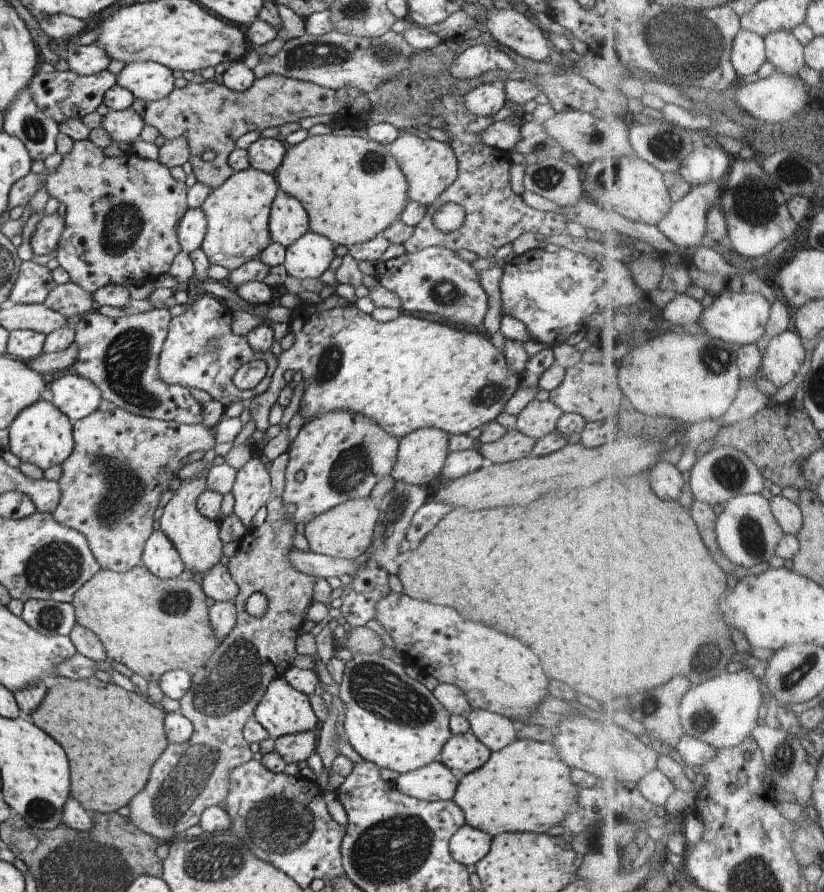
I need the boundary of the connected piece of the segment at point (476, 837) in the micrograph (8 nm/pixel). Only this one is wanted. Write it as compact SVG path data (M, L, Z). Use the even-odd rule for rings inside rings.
M464 824L452 835L449 852L456 862L470 866L488 854L491 839L486 831Z

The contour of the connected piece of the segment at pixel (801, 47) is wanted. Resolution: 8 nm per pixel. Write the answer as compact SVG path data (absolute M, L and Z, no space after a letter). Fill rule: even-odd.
M782 29L767 36L769 60L777 71L798 75L806 66L807 45L791 30Z

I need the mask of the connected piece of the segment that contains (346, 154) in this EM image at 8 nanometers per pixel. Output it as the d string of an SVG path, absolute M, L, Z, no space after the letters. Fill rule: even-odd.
M331 133L325 135L310 135L302 142L294 146L288 146L282 164L280 164L280 168L278 168L278 176L276 176L276 178L279 183L279 188L295 196L306 209L309 216L309 230L326 236L326 238L329 238L336 246L341 244L342 246L351 247L352 245L369 241L371 238L382 234L392 223L398 220L409 202L409 196L407 195L409 187L407 178L399 167L395 156L390 152L389 147L375 140L360 138L358 136L334 136Z

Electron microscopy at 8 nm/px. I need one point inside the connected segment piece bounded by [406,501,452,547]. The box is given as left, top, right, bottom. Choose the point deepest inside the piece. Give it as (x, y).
(427, 516)

